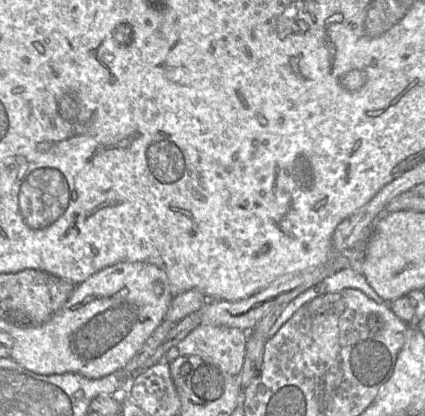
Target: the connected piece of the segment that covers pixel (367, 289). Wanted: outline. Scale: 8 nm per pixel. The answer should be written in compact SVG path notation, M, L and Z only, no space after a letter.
M347 268L325 278L289 302L283 308L275 323L270 328L268 332L268 339L273 337L283 324L291 318L295 311L297 311L305 303L308 303L319 296L335 293L346 288L359 290L377 303L385 302L376 294L375 290L370 287L363 274L354 272L353 270Z

